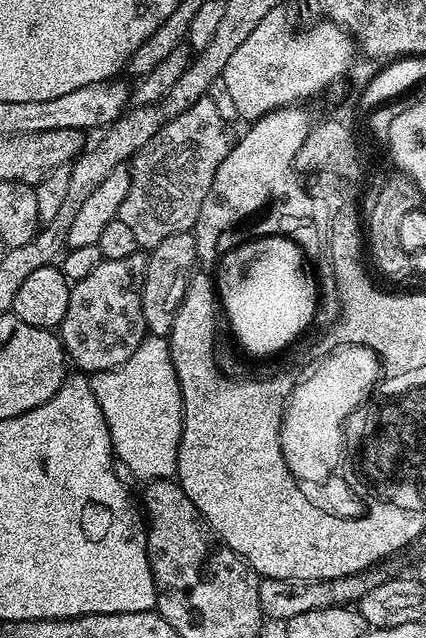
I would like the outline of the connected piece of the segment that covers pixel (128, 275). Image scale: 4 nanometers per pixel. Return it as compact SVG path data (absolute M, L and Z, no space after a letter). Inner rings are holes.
M136 251L127 258L101 259L98 266L86 276L73 283L70 303L66 310L66 318L62 318L58 329L61 344L67 359L77 364L79 371L84 374L114 370L138 350L138 346L146 338L144 319L142 318L141 288L144 285L147 255Z

